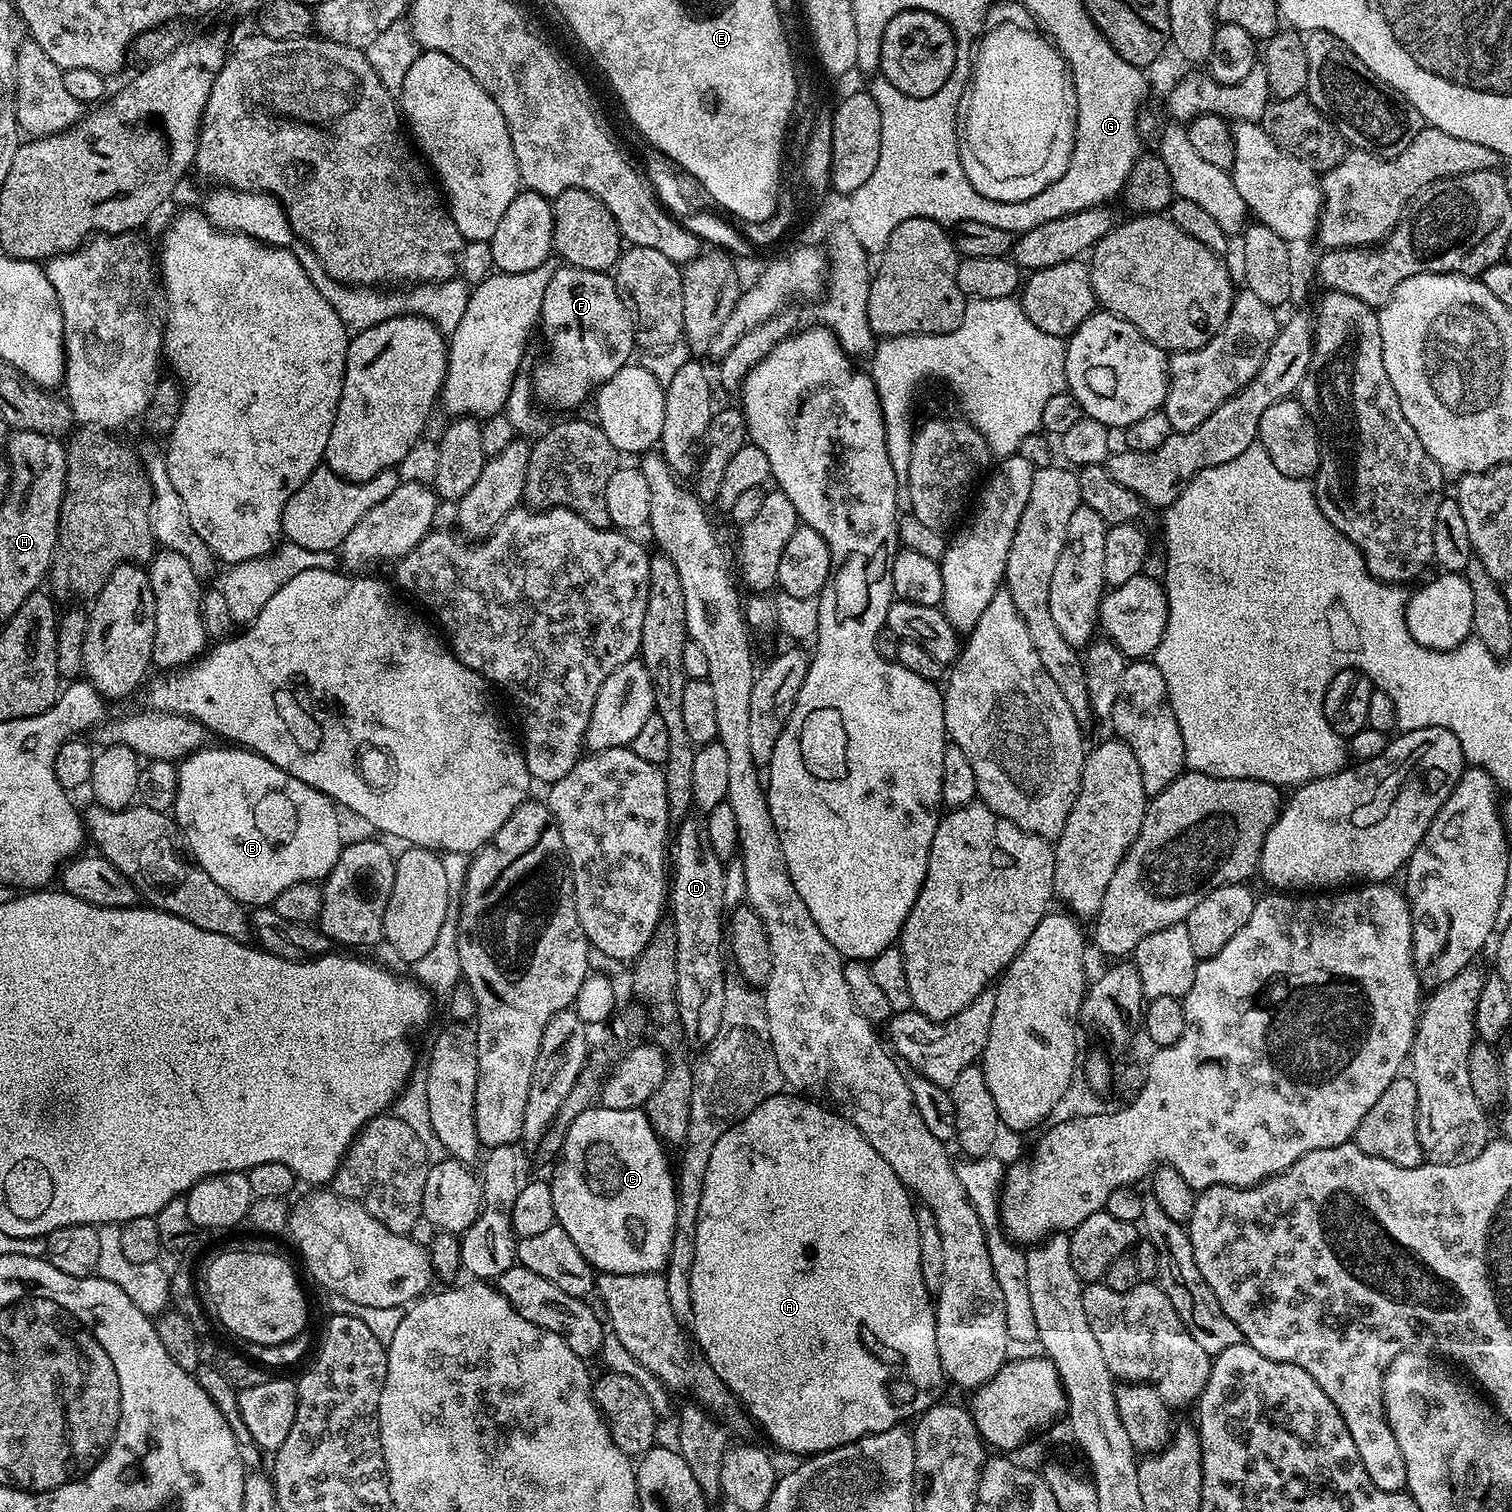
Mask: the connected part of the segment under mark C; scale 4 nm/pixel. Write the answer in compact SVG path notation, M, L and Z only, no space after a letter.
M603 1106L587 1108L582 1114L570 1122L570 1130L566 1130L564 1145L558 1159L555 1161L556 1173L550 1176L552 1185L552 1197L554 1198L554 1210L556 1211L556 1223L570 1234L574 1246L582 1250L586 1262L590 1262L597 1273L603 1274L650 1274L651 1272L663 1273L668 1267L670 1258L670 1242L674 1242L674 1218L676 1217L676 1177L674 1168L668 1165L666 1146L650 1126L648 1116L643 1108L631 1108L630 1110L610 1110Z

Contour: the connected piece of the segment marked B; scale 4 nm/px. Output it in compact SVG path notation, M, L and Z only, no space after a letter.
M211 746L200 748L197 752L192 752L179 761L176 769L178 774L178 794L176 795L174 819L184 834L184 840L188 844L188 851L202 866L202 870L206 870L206 874L210 874L210 878L214 878L214 882L218 882L218 886L222 886L222 890L226 890L226 894L230 894L238 903L245 906L271 905L272 900L278 898L278 894L282 894L282 890L286 890L286 886L294 886L294 882L310 882L311 880L323 882L327 880L330 870L334 870L334 866L338 862L342 847L339 816L341 813L334 801L318 790L306 786L306 782L286 774L286 770L274 766L274 762L270 762L257 752L250 752L247 748L239 746L224 747L228 748L211 748Z

